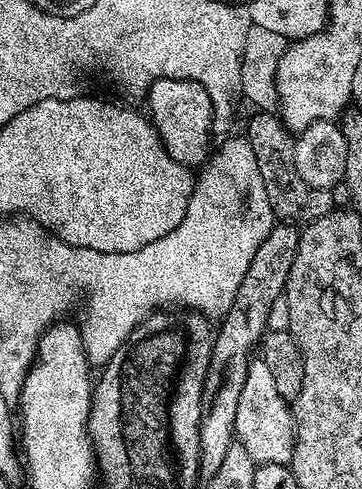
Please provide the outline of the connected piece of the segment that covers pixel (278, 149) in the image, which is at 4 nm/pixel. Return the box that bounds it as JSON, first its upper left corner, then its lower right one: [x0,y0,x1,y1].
[246,112,334,224]

